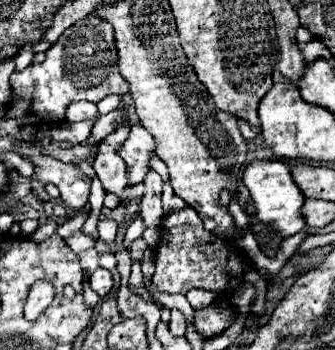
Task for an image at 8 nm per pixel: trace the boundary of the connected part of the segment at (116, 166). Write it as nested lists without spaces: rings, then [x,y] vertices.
[[[120,127],[114,133],[110,133],[100,143],[98,155],[94,159],[94,171],[98,179],[102,181],[106,193],[114,193],[116,197],[120,197],[120,205],[128,205],[130,191],[132,191],[132,185],[128,181],[126,163],[122,157],[116,155],[118,145],[124,143],[124,139],[128,137],[128,131],[130,127]]]

